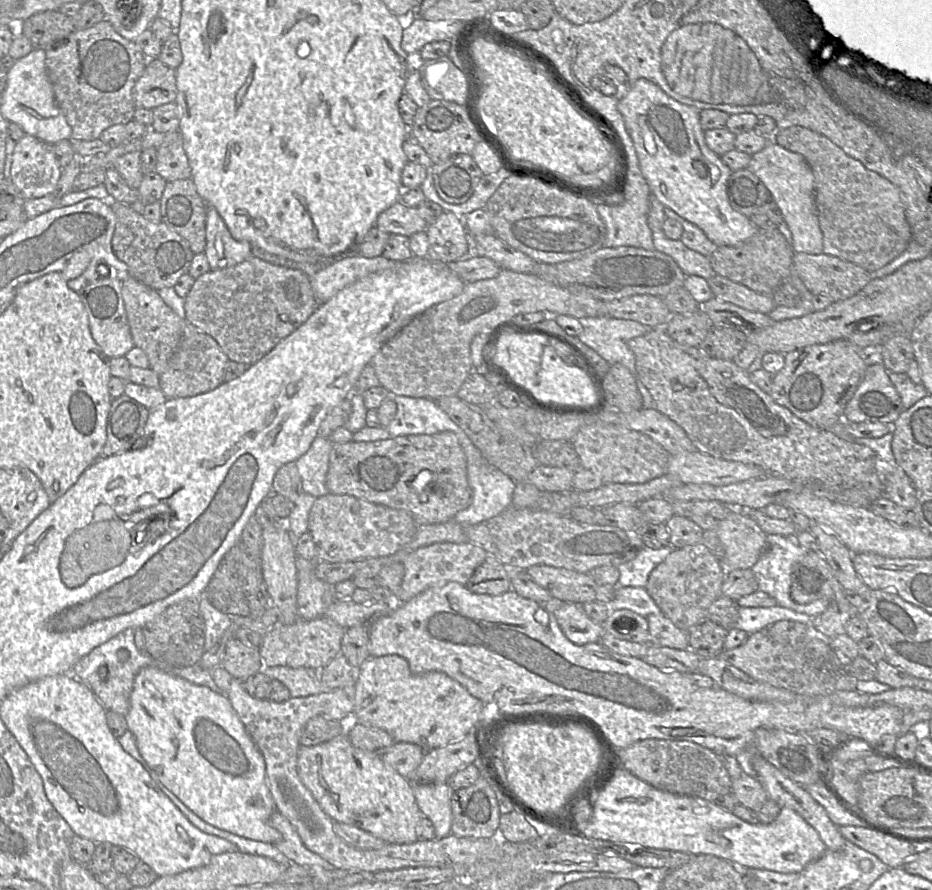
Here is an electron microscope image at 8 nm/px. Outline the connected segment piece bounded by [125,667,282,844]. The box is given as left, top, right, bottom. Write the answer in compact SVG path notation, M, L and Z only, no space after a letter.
M144 667L135 677L133 690L130 695L130 709L125 718L128 727L127 730L133 733L137 748L147 764L157 773L161 782L202 820L221 830L248 839L271 844L277 843L282 839L280 832L269 823L271 815L277 811L277 809L267 784L264 757L246 731L244 724L232 707L226 693L214 692L206 686L191 683L183 678L164 672L157 667Z

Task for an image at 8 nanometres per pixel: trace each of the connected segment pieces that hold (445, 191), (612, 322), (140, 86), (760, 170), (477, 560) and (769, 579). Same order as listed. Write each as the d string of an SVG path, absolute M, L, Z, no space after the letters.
M471 154L453 155L430 170L438 195L451 204L467 201L484 175Z
M610 316L584 317L578 320L583 326L583 331L578 336L579 340L598 353L610 365L619 363L627 367L632 373L638 391L642 396L643 408L655 408L655 404L650 392L637 376L635 355L628 346L629 340L644 335L649 328L633 320L616 319Z
M158 58L148 59L146 68L133 88L136 108L154 110L175 102L177 97L176 72Z
M771 141L759 152L751 155L746 168L767 188L770 200L779 208L783 221L793 238L792 249L796 253L817 255L823 252L823 235L819 227L814 199L814 177L804 157Z
M469 541L464 543L438 542L405 552L403 553L402 561L404 577L400 593L398 596L394 596L394 602L397 605L407 602L424 590L447 582L457 582L465 585L472 577L476 568L488 556L488 553L483 548Z
M767 535L767 549L758 560L758 562L751 568L758 580L759 590L767 593L771 597L773 597L776 601L778 606L789 608L796 612L808 615L812 618L821 615L829 606L829 601L825 598L817 599L813 602L807 604L799 604L795 602L791 597L791 579L792 579L792 572L799 560L801 560L810 550L816 549L809 549L804 546L798 544L794 539L782 535Z

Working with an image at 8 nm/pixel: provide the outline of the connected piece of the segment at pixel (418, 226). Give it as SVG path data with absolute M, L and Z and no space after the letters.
M399 200L379 214L375 226L389 234L400 234L410 237L416 232L426 231L428 224L418 214L416 207L407 206Z

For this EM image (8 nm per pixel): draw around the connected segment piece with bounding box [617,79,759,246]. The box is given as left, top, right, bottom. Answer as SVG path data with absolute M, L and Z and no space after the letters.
M639 79L618 100L626 129L632 139L639 167L650 193L664 207L700 228L717 246L736 246L752 237L757 229L748 217L732 209L727 196L727 182L733 172L705 143L697 108L681 104L667 96L657 85Z

